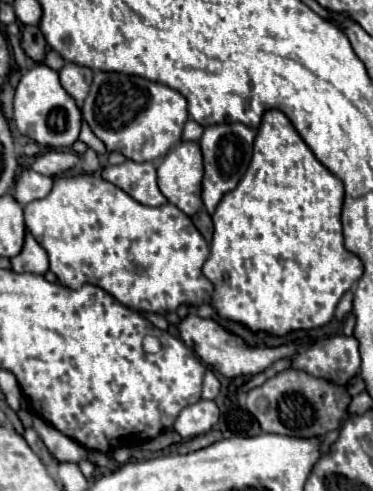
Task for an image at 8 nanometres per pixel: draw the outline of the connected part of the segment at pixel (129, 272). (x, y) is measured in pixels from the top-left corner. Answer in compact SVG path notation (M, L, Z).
M73 175L55 177L51 193L45 199L25 205L23 211L27 229L49 255L49 269L57 275L61 285L69 289L79 289L81 285L91 283L105 289L131 309L159 315L171 313L179 305L199 307L211 303L215 287L201 273L201 265L209 255L209 245L191 219L171 203L163 207L147 207L97 175Z

